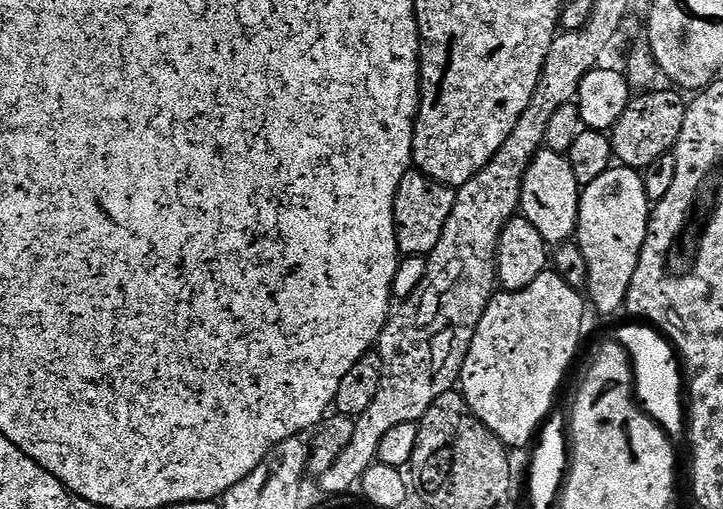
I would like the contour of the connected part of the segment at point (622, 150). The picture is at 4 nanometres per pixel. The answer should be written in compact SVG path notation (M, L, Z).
M648 90L637 98L629 99L628 108L622 114L622 118L618 118L618 122L610 129L610 139L612 141L613 157L623 167L634 168L637 170L646 170L656 160L664 155L671 153L678 142L678 134L682 134L682 122L686 111L686 100L679 91L660 92L661 90Z

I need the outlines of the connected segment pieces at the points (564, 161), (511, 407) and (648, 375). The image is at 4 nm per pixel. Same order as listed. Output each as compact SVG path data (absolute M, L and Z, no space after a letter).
M541 150L532 157L528 164L528 169L524 175L522 182L522 190L520 191L520 207L523 219L530 222L530 226L534 226L534 230L538 230L538 234L542 234L545 244L555 246L571 241L574 233L578 228L580 218L580 194L582 186L574 178L574 170L570 166L567 155L563 151L548 152L549 150Z
M546 270L522 290L497 291L486 306L470 342L458 384L470 410L503 442L505 448L515 450L524 448L529 443L528 448L537 439L545 421L553 415L552 403L555 402L556 395L564 384L564 375L575 362L576 351L580 348L584 304L586 308L585 297L577 289L562 282L555 270Z
M628 322L618 336L618 343L628 351L634 371L634 382L639 394L640 407L668 433L669 437L685 435L686 400L680 397L682 364L671 343L657 329L644 322Z

